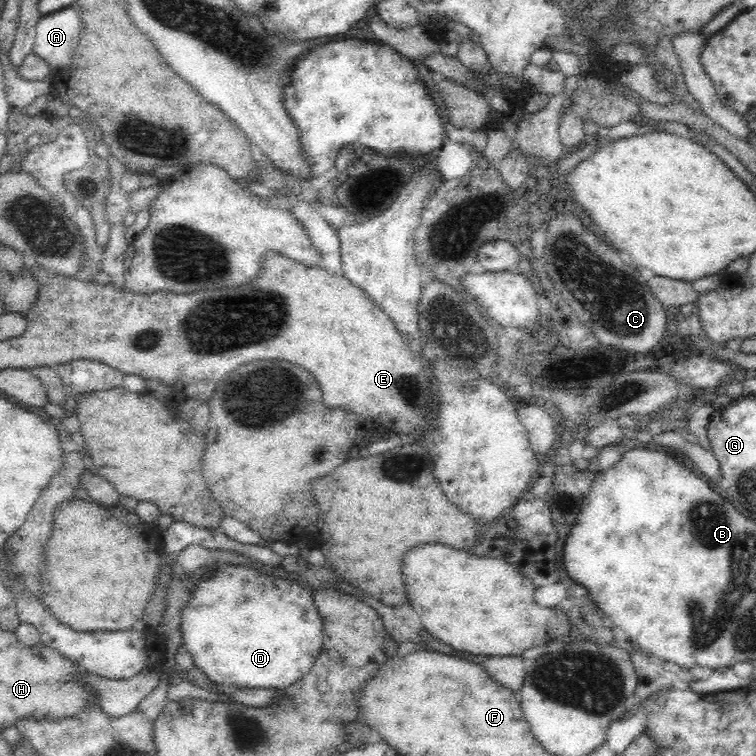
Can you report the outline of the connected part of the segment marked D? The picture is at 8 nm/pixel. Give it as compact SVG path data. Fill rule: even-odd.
M230 565L225 570L211 572L212 576L208 576L206 580L202 579L198 586L198 589L193 593L194 597L185 604L182 612L182 620L180 621L180 627L183 633L183 646L192 655L195 666L202 670L212 683L219 685L231 685L232 687L240 688L257 688L262 690L282 690L288 688L291 684L297 683L298 680L302 680L304 675L308 673L314 662L318 659L320 652L322 651L322 644L324 644L324 636L322 627L322 620L318 615L318 610L314 605L314 599L312 599L312 590L298 583L292 583L290 580L282 579L280 577L270 576L268 574L262 574L255 568L248 568L245 566Z

